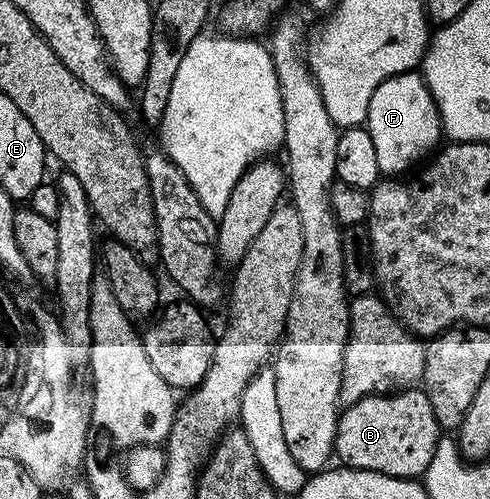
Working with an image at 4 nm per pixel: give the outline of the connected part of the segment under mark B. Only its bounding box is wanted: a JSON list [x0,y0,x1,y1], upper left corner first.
[333,390,439,479]

